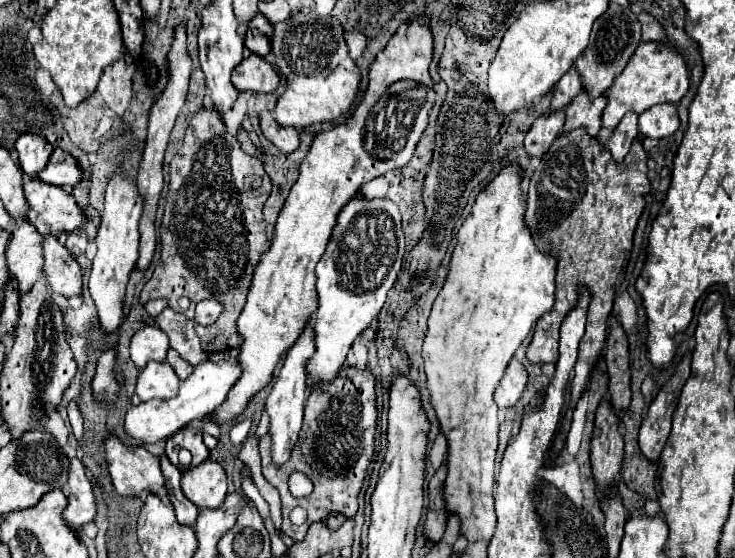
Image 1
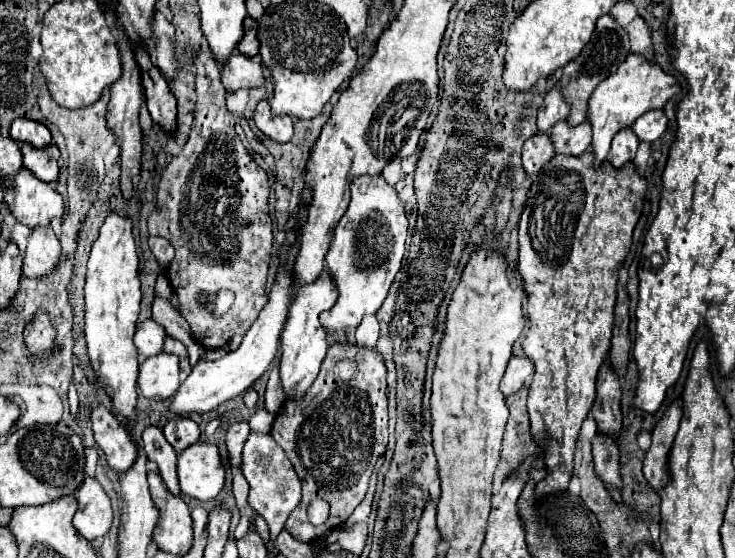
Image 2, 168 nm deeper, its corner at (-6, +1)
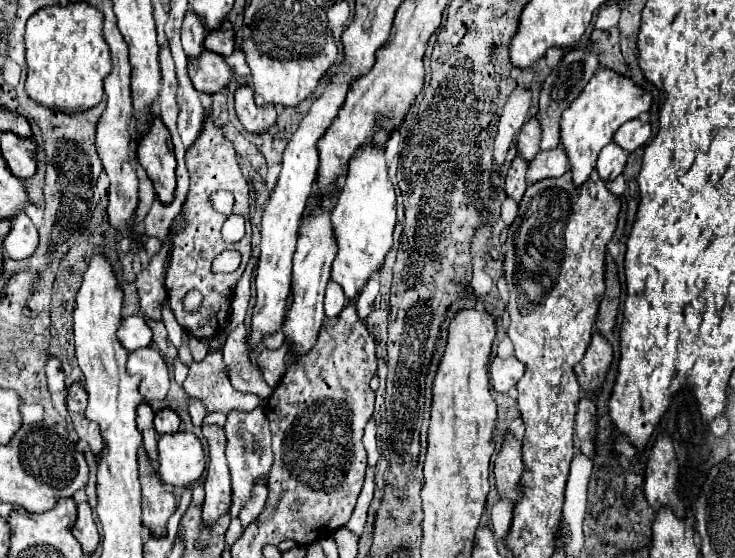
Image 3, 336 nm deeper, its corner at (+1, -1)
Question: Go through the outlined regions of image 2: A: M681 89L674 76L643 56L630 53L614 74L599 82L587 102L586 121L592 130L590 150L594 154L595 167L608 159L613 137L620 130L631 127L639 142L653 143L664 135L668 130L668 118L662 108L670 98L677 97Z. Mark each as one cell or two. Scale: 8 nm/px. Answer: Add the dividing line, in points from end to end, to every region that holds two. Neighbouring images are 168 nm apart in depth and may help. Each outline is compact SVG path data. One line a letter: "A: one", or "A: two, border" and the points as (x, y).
A: two, border (661, 109), (651, 109), (643, 113), (631, 126)

